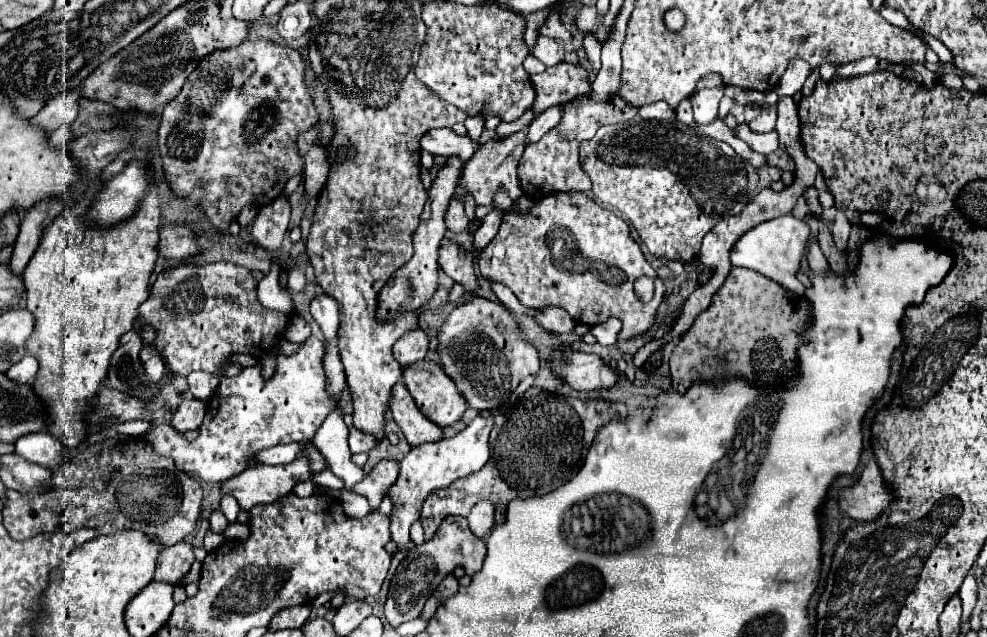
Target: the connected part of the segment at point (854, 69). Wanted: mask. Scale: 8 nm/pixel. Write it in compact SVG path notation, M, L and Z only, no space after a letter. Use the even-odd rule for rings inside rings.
M862 58L862 60L854 62L854 64L840 66L838 72L836 72L836 76L842 76L842 78L852 76L852 78L854 78L854 76L860 76L860 74L870 74L870 72L874 72L874 70L890 70L890 72L894 72L894 74L896 74L896 72L902 72L904 75L905 66L895 65L886 62L886 60L878 60L878 58Z

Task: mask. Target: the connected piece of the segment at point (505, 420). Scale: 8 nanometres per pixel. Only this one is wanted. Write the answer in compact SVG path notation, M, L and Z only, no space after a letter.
M538 386L528 388L504 412L500 408L480 412L480 416L494 418L494 428L490 434L490 460L482 470L460 478L446 488L430 492L420 512L426 540L434 536L446 516L468 516L478 500L490 500L496 506L498 522L498 504L506 508L508 502L514 498L542 496L562 486L582 468L598 428L606 422L606 414L606 400L580 400L560 396Z

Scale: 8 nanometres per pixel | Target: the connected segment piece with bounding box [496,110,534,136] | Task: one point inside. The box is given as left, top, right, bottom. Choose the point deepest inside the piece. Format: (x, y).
(506, 128)

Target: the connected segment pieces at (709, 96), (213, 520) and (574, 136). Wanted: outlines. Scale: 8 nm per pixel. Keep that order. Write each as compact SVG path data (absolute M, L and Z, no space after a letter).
M726 84L724 86L696 90L690 96L696 124L710 124L710 122L718 120L718 104L720 104L720 100L724 96L724 90L726 90Z
M218 508L218 510L214 510L212 512L212 516L210 516L210 528L214 530L214 532L224 532L226 530L226 526L228 526L228 520L226 520L226 516L222 514L222 510Z
M586 94L586 96L580 96L572 102L568 102L566 114L560 120L560 124L556 128L552 128L540 142L528 144L518 162L518 178L520 178L520 186L524 190L524 196L540 200L546 194L554 194L554 192L570 192L570 190L588 192L590 178L586 176L586 172L582 170L582 164L580 164L580 154L578 154L580 142L594 138L594 134L600 126L626 122L626 120L634 118L636 114L638 114L638 108L634 108L632 104L626 104L620 96L610 96L606 100L598 100L592 94Z

